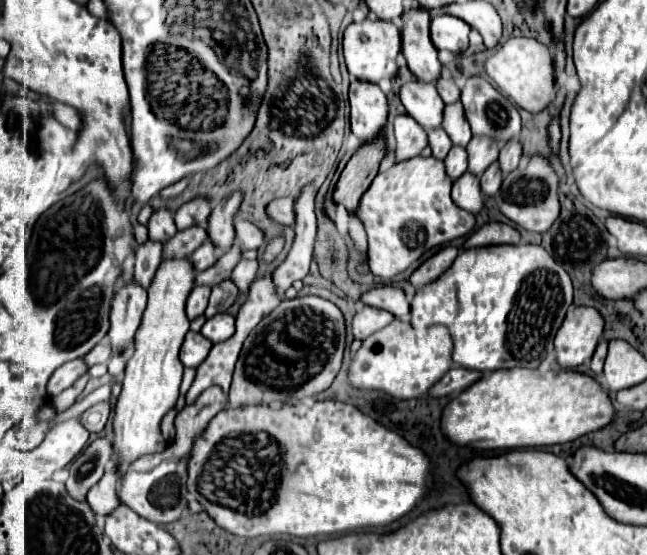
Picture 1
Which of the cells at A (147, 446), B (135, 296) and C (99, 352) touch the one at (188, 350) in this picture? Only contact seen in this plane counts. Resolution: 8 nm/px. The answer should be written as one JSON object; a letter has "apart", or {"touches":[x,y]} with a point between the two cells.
{"A":{"touches":[179,351]},"B":"apart","C":"apart"}

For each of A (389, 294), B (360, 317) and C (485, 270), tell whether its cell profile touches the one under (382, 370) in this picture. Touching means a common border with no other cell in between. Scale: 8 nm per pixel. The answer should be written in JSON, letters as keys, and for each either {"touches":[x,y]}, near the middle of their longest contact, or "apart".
{"A":{"touches":[400,319]},"B":{"touches":[378,329]},"C":{"touches":[433,326]}}

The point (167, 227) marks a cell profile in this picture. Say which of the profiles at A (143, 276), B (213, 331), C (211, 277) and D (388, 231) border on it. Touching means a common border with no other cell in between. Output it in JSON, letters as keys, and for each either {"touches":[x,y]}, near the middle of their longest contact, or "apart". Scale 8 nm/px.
{"A":{"touches":[156,241]},"B":"apart","C":"apart","D":"apart"}

